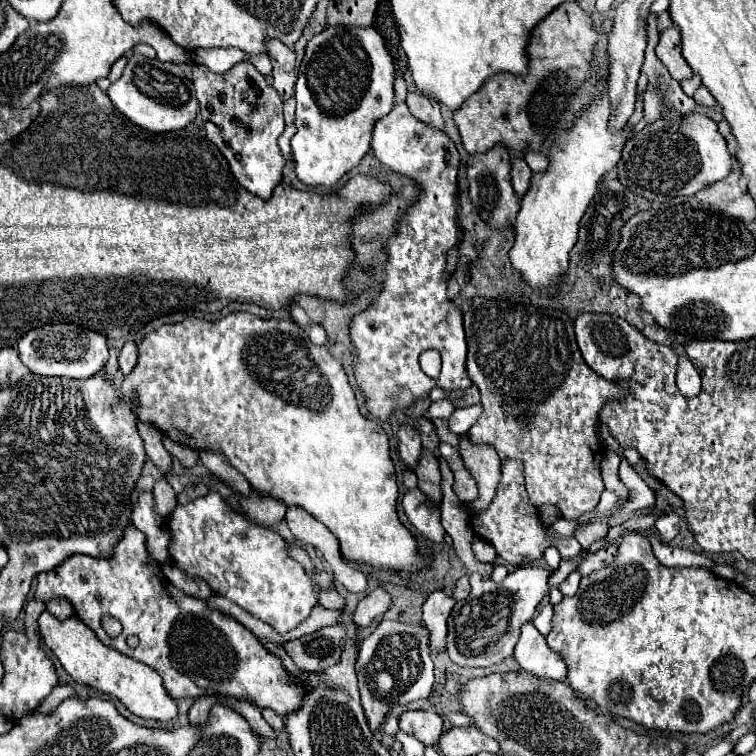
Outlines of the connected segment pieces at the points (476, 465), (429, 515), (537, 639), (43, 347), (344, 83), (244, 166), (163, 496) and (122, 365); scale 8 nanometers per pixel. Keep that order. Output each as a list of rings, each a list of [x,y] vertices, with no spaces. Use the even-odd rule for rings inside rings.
[[[463,435],[459,449],[461,449],[461,457],[465,461],[465,467],[477,481],[477,489],[479,489],[479,497],[473,503],[467,503],[465,509],[469,515],[483,513],[497,493],[497,485],[501,481],[501,461],[493,447],[475,449],[475,445],[467,439],[467,435]]]
[[[419,489],[405,493],[403,511],[409,523],[419,531],[423,539],[431,541],[433,545],[443,543],[445,529],[441,527],[441,521],[439,521],[439,509],[433,509]]]
[[[523,625],[521,637],[515,645],[515,661],[521,671],[533,673],[543,679],[565,681],[567,665],[559,657],[559,653],[551,651],[545,643],[545,637],[531,625]]]
[[[53,325],[53,327],[37,327],[31,329],[25,337],[19,339],[17,343],[19,357],[23,365],[37,375],[43,377],[71,377],[71,379],[89,379],[95,373],[99,373],[109,357],[105,337],[91,331],[83,329],[77,325]]]
[[[373,27],[325,29],[307,43],[303,61],[299,65],[299,79],[295,85],[297,133],[291,139],[295,173],[301,183],[335,185],[347,171],[359,165],[359,161],[369,153],[373,125],[393,109],[393,81],[393,59],[383,45],[383,37]]]
[[[247,61],[237,63],[223,75],[217,75],[203,65],[195,65],[193,85],[201,105],[207,139],[223,153],[239,185],[263,201],[269,199],[273,189],[281,183],[281,169],[285,165],[277,145],[277,139],[285,129],[279,93],[267,85],[265,77],[253,65],[247,65]]]
[[[161,477],[155,487],[153,487],[153,495],[155,495],[155,505],[159,509],[159,513],[163,517],[169,517],[177,505],[177,499],[175,499],[175,493],[171,489],[171,485],[167,483],[165,477]]]
[[[125,343],[119,353],[119,371],[123,375],[129,375],[129,371],[135,367],[135,359],[137,359],[135,343]]]

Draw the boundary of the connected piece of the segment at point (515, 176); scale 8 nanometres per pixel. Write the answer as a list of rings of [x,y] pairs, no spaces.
[[[521,157],[513,159],[511,185],[513,185],[513,191],[515,191],[515,195],[517,195],[519,199],[527,193],[529,181],[531,181],[531,169],[529,169],[529,165],[525,163],[525,159],[521,159]]]

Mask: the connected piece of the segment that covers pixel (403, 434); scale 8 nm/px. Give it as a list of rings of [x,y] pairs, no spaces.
[[[405,423],[399,427],[397,433],[397,441],[399,441],[399,457],[405,463],[405,467],[409,471],[415,471],[419,465],[419,457],[421,457],[421,437],[417,433],[417,429],[411,423]]]

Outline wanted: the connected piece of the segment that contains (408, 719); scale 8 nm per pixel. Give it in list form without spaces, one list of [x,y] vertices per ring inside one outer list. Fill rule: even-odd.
[[[405,711],[399,717],[399,729],[423,745],[435,745],[443,731],[443,719],[433,711]]]

